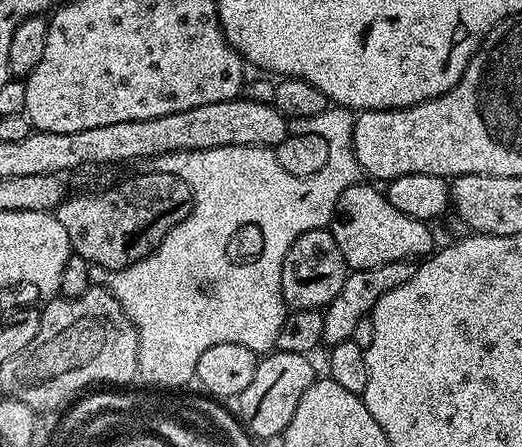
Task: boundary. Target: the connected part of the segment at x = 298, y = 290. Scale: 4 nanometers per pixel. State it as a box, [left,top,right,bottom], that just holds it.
[281,228,349,310]

